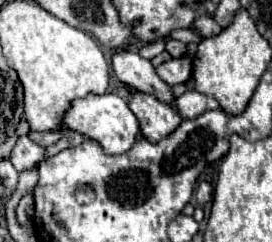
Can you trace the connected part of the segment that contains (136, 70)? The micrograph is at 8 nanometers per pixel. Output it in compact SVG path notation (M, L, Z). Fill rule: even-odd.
M117 51L113 55L113 71L115 71L117 79L123 81L125 85L129 85L137 91L149 93L171 107L175 105L175 95L171 93L171 87L165 85L165 81L161 81L157 77L151 61L143 59L139 53Z

